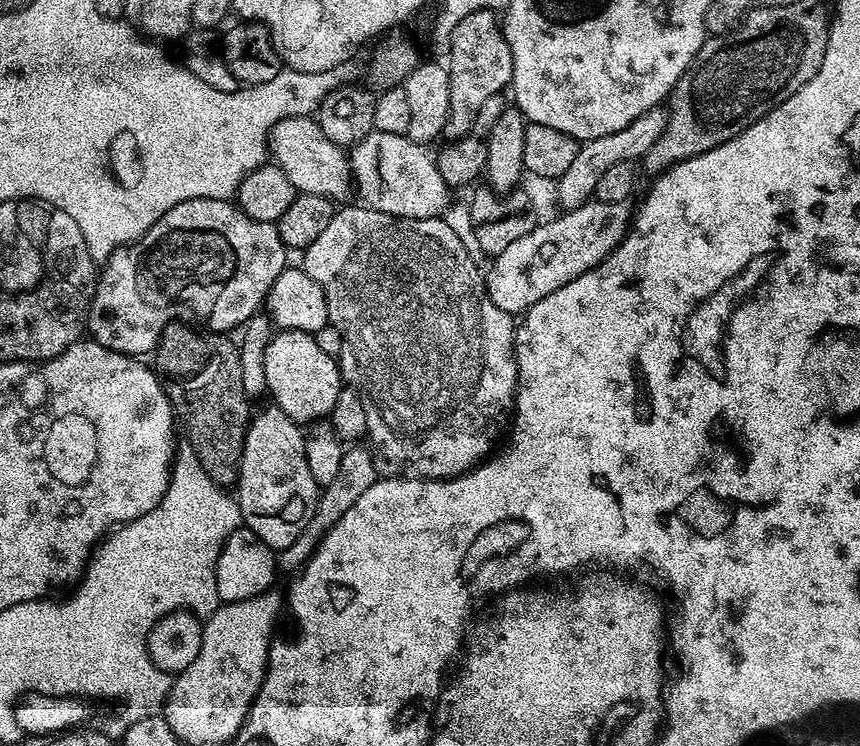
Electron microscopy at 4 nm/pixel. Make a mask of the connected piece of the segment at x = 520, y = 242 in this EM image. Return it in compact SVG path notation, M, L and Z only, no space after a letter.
M593 198L587 204L561 211L559 213L561 216L556 216L545 224L544 221L537 223L536 228L530 230L530 234L522 234L522 238L514 238L514 242L510 242L506 250L495 253L493 260L496 261L493 262L492 269L487 269L486 283L490 302L494 302L498 310L509 312L513 318L519 317L538 302L542 302L546 294L554 294L554 290L566 286L566 282L578 278L595 264L600 264L619 246L628 233L634 215L633 205L630 205L631 203L628 202L607 204Z

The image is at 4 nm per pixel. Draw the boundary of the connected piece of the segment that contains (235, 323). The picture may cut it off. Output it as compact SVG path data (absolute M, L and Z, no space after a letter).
M194 198L174 206L169 212L162 214L162 218L158 218L152 223L150 230L146 230L146 234L141 236L135 244L129 248L117 247L113 252L116 253L109 258L108 265L102 268L96 281L96 290L92 293L92 303L89 304L86 313L86 328L91 339L98 341L102 346L137 358L147 357L147 352L148 355L155 353L156 346L160 343L160 331L177 318L197 316L198 319L204 320L203 327L209 332L228 334L233 331L231 328L239 329L261 311L262 305L267 301L268 291L274 286L278 274L282 274L286 267L286 261L284 261L286 249L275 224L258 222L254 218L250 218L245 212L241 212L232 200L215 200L214 198Z

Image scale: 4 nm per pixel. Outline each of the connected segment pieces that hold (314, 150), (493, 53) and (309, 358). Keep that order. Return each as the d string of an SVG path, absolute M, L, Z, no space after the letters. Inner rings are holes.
M291 116L279 120L272 127L270 156L276 167L290 178L297 193L328 196L334 202L340 202L348 191L353 191L352 165L345 149L330 142L330 138L322 134L320 123L312 116Z
M491 8L474 10L466 14L458 26L454 26L446 55L446 67L450 74L450 114L444 136L455 142L467 137L477 127L486 100L501 95L511 85L514 62L504 37L501 17Z
M285 328L273 335L264 351L264 383L276 399L275 407L282 409L295 424L311 426L331 417L342 377L337 357L325 354L313 333Z

